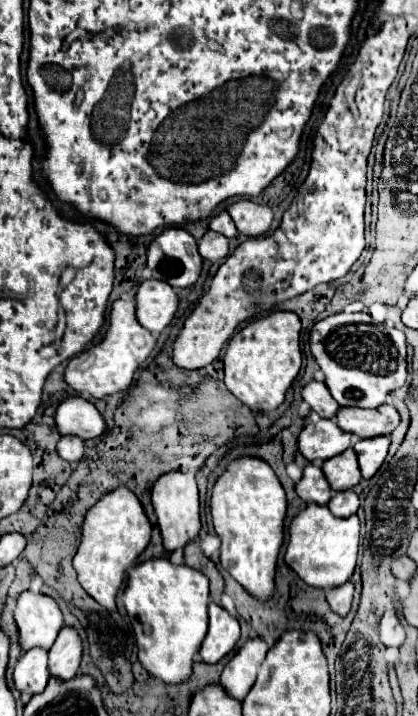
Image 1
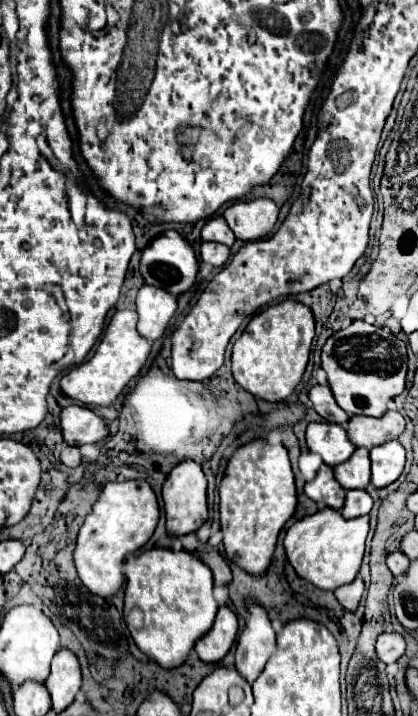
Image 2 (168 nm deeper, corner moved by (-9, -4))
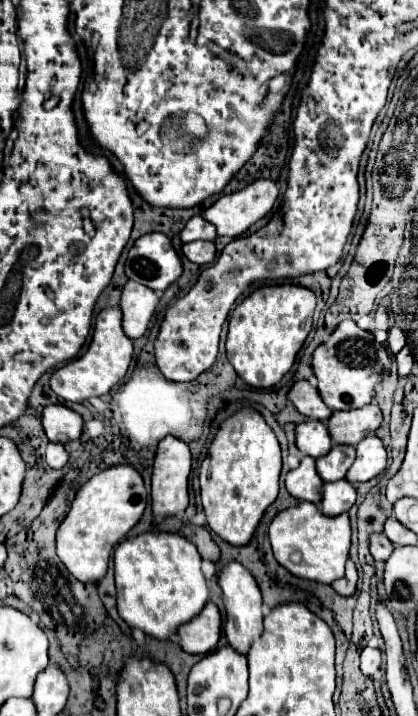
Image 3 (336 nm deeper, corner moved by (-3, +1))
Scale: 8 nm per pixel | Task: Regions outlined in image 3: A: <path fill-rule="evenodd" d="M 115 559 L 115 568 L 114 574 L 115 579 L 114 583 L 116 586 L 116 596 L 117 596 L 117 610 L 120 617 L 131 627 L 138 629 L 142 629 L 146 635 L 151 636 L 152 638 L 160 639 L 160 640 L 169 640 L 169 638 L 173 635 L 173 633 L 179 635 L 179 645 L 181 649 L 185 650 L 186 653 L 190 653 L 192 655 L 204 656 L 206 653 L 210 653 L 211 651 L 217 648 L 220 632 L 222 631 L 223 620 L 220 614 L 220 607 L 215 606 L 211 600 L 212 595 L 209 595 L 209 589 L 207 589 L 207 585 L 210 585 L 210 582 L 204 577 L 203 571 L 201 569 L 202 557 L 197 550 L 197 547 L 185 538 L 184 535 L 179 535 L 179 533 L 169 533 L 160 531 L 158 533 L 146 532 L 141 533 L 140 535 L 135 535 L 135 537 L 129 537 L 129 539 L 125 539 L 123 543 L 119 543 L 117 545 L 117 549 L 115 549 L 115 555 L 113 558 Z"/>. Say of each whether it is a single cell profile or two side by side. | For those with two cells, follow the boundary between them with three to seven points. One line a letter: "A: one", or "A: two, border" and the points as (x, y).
A: two, border (210, 599), (194, 616), (184, 622), (176, 630), (176, 633)

